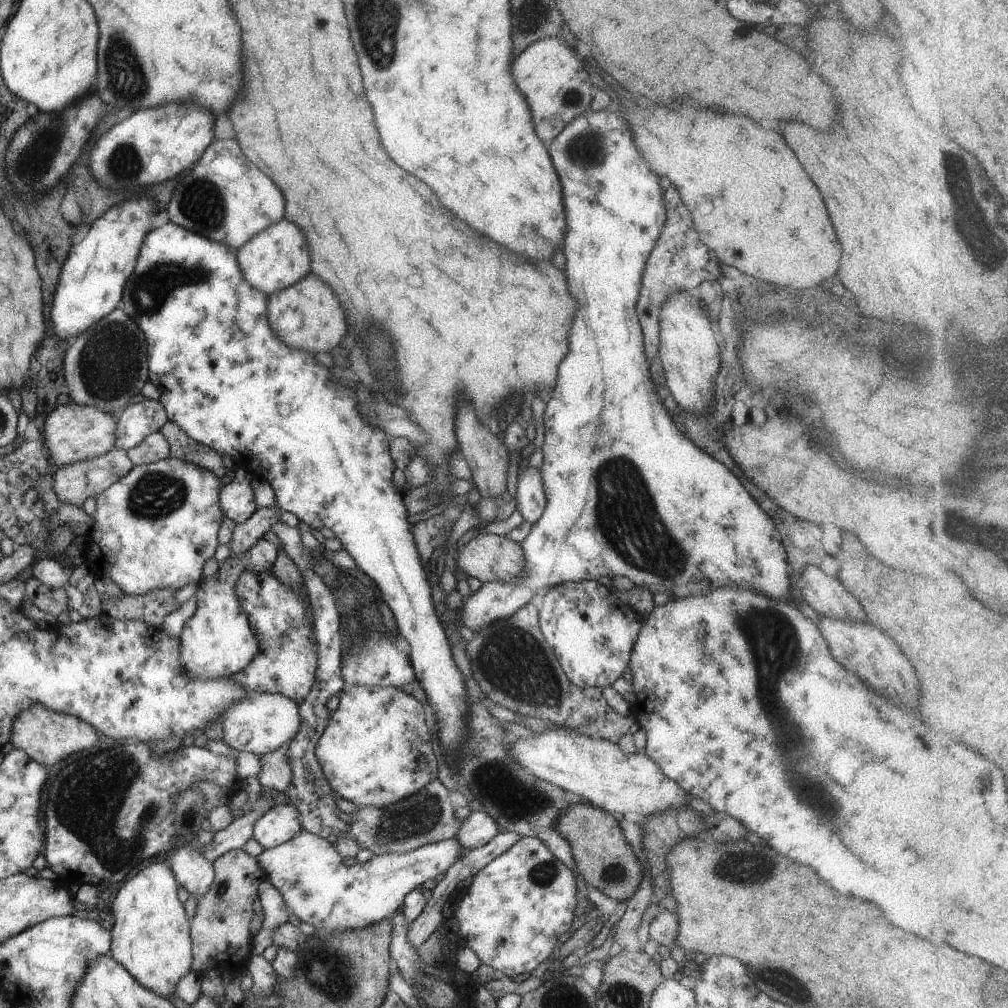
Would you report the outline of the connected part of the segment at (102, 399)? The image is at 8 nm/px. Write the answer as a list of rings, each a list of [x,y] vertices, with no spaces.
[[[118,306],[76,338],[64,356],[64,364],[70,400],[113,415],[123,411],[149,380],[148,343],[140,326]]]

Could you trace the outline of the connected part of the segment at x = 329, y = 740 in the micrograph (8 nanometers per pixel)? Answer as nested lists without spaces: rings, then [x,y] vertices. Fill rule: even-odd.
[[[348,681],[338,696],[339,706],[330,714],[330,722],[314,750],[334,793],[353,802],[356,808],[384,808],[416,794],[438,777],[438,759],[432,748],[432,723],[427,706],[400,688],[352,686]]]

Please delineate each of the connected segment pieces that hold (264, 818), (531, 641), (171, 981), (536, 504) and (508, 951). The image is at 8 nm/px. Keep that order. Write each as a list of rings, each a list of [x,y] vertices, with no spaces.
[[[277,804],[258,818],[252,836],[264,849],[280,846],[303,829],[300,813],[294,804]]]
[[[529,602],[514,616],[500,618],[484,630],[468,633],[466,656],[470,658],[472,676],[480,690],[492,703],[512,712],[559,724],[596,740],[617,743],[624,734],[634,732],[635,717],[622,716],[610,707],[604,698],[603,687],[580,687],[570,682],[540,630],[539,614],[540,610]]]
[[[154,862],[128,878],[116,892],[116,899],[111,904],[114,924],[110,930],[110,956],[114,958],[114,962],[124,966],[138,984],[167,999],[177,994],[176,986],[191,971],[193,961],[191,922],[186,918],[183,901],[178,898],[180,889],[168,862]]]
[[[522,466],[517,477],[517,509],[524,521],[533,525],[542,516],[547,502],[541,468]]]
[[[523,836],[510,850],[473,876],[472,886],[455,906],[453,918],[456,920],[456,933],[452,935],[458,938],[459,946],[474,950],[481,964],[487,964],[511,979],[522,979],[550,958],[558,938],[572,927],[580,889],[573,870],[558,860],[540,838]]]

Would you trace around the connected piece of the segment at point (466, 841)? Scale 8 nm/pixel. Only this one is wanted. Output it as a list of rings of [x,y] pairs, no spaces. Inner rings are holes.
[[[472,811],[462,822],[455,838],[462,848],[472,850],[488,844],[500,831],[498,820],[494,820],[492,815],[484,811]]]

